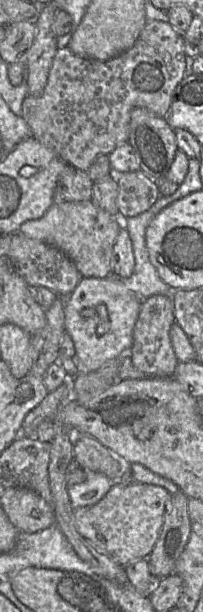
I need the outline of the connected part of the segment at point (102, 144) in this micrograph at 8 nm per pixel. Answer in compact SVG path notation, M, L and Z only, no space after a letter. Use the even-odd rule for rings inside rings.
M147 20L143 30L134 45L124 53L105 61L84 58L74 53L68 46L58 48L51 65L47 84L43 93L40 96L27 95L22 104L22 117L32 130L33 136L39 140L44 146L56 152L67 164L70 164L78 169L87 171L93 164L95 159L102 154L109 155L117 146L129 141L129 124L131 112L136 107L143 107L154 113L157 116L165 117L172 103L173 94L176 87L184 78L186 70L186 52L184 32L177 31L169 21Z

